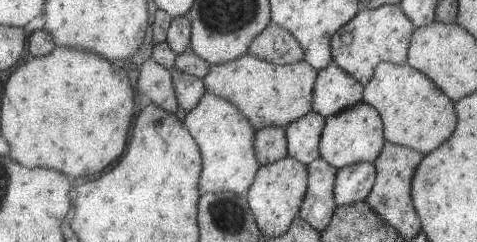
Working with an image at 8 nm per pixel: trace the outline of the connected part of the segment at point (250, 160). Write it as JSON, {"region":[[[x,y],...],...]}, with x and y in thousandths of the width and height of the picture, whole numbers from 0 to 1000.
{"region":[[[434,380],[415,446],[392,471],[386,512],[419,599],[428,649],[421,806],[488,793],[518,814],[549,694],[537,636],[539,541],[518,479],[488,421]]]}

